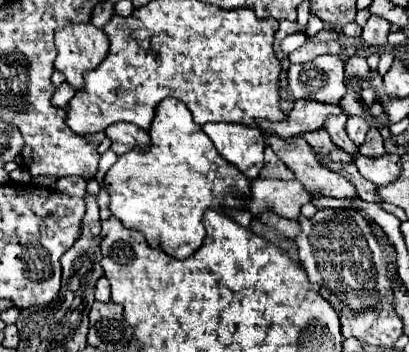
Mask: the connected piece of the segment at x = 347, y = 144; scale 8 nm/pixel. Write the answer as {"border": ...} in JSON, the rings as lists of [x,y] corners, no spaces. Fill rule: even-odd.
{"border":[[[348,114],[328,116],[326,122],[324,122],[324,128],[330,134],[330,138],[332,138],[334,144],[338,144],[340,148],[344,148],[348,154],[356,154],[358,148],[356,148],[356,144],[352,144],[352,140],[346,134],[346,120],[348,120]]]}

